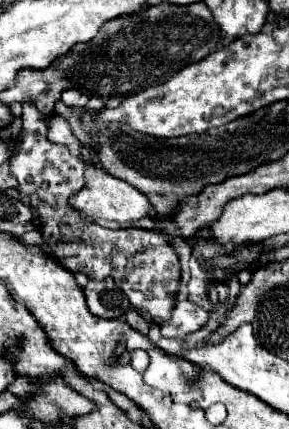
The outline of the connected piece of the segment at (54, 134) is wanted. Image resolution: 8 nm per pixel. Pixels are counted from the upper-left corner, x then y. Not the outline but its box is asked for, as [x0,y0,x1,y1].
[49,115,79,149]

